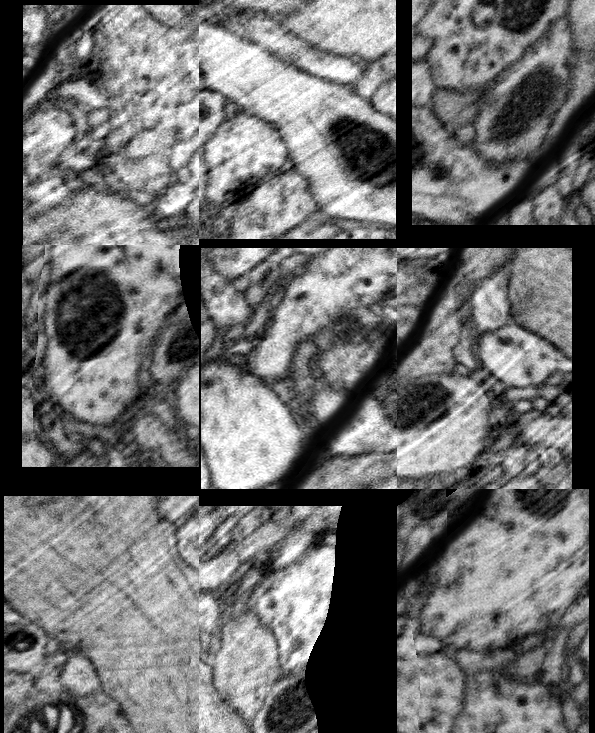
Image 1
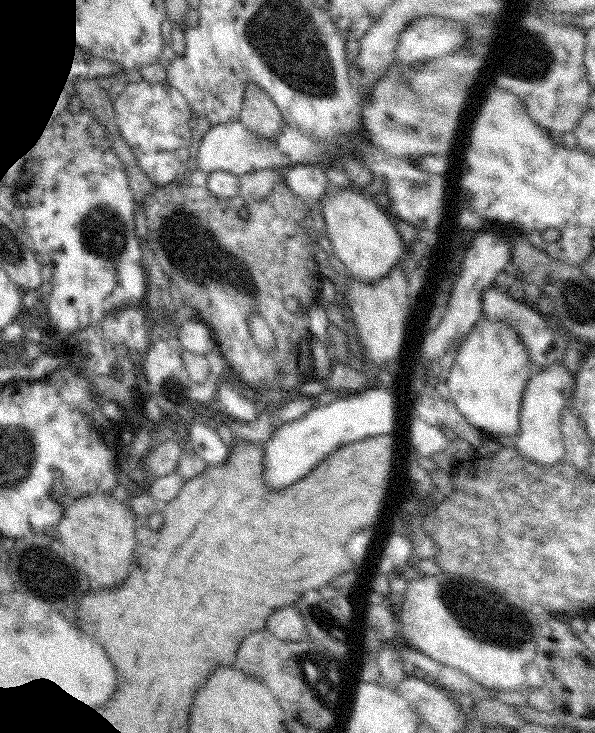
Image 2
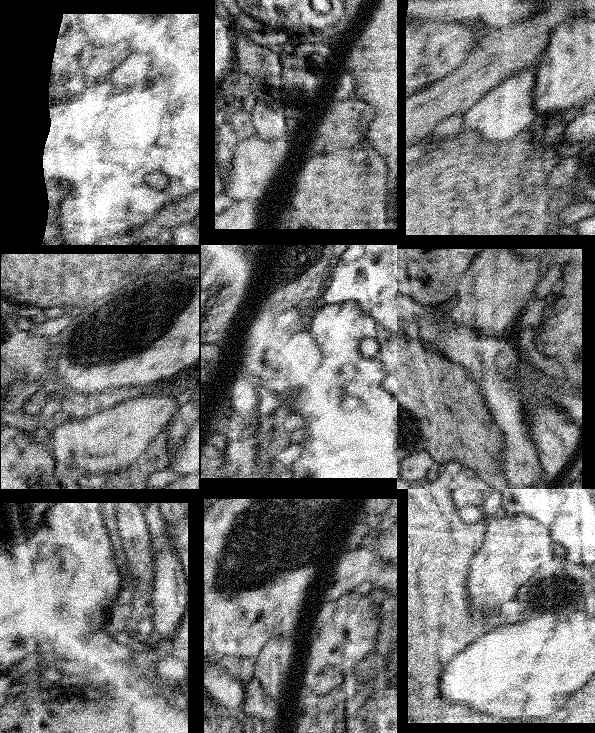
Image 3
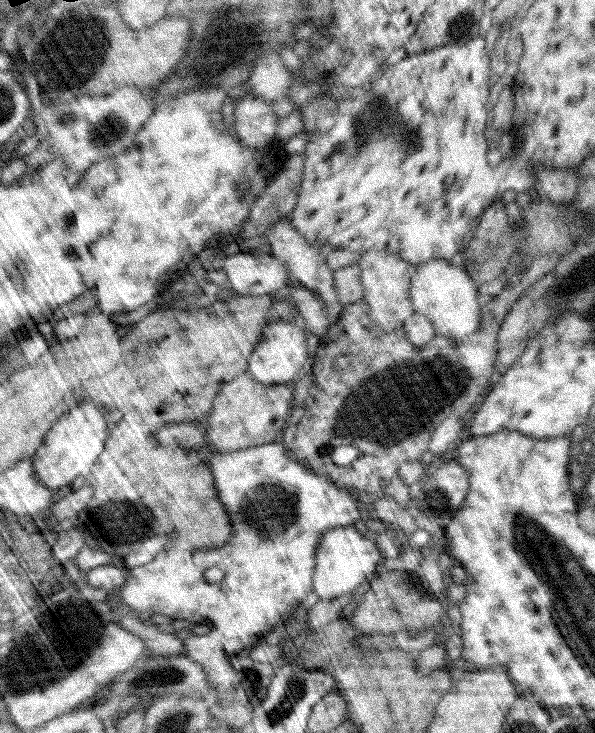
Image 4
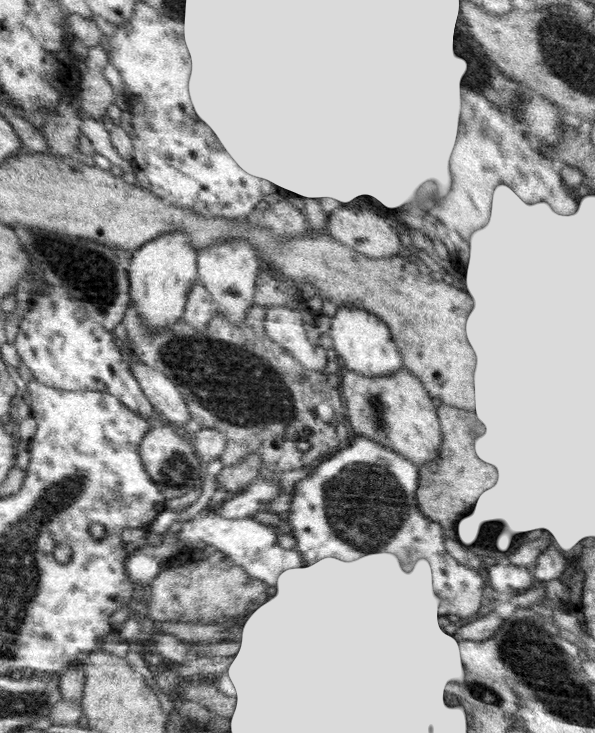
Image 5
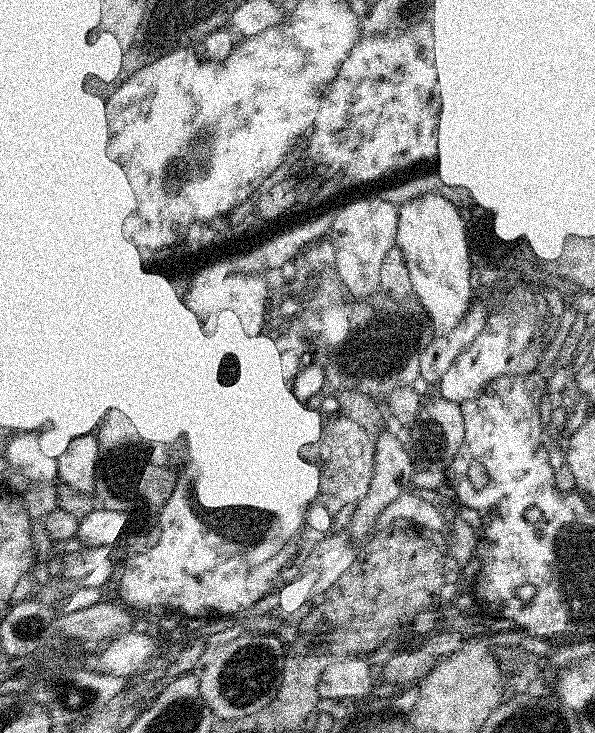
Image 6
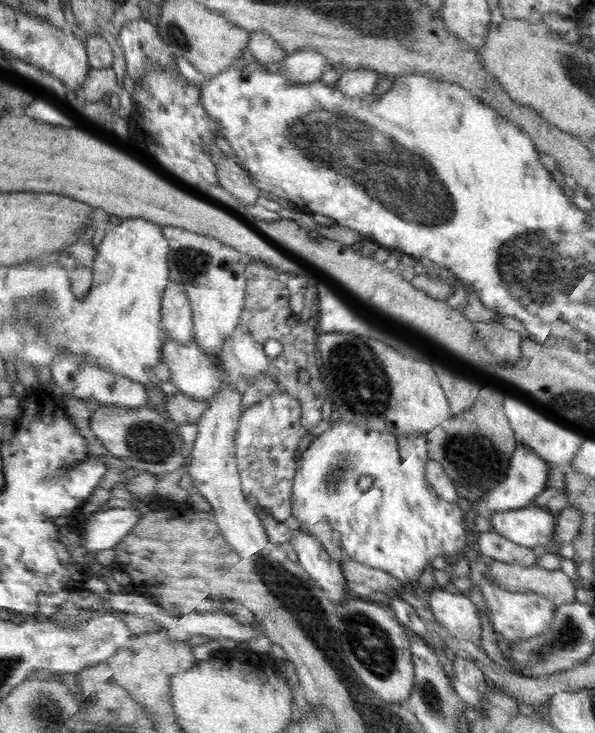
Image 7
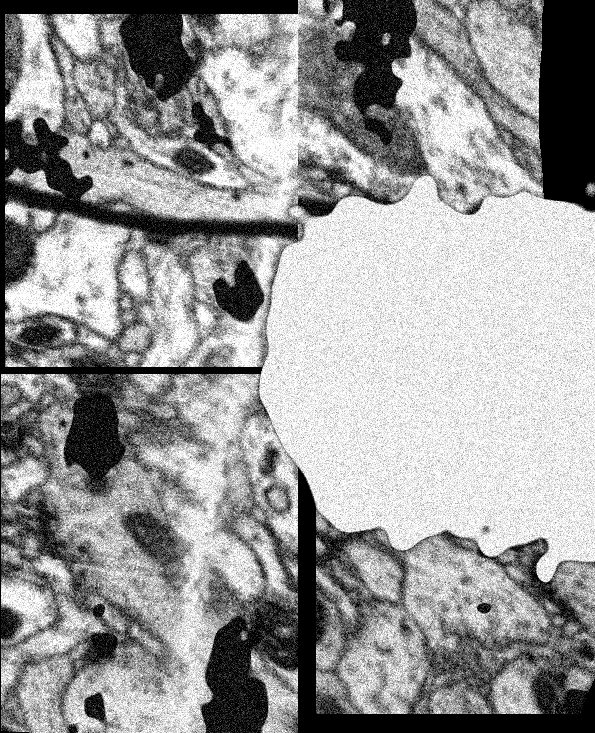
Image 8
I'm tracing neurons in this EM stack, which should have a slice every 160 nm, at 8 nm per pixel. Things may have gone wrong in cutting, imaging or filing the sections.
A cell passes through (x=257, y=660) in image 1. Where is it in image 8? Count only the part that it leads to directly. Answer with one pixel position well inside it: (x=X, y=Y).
(x=40, y=693)

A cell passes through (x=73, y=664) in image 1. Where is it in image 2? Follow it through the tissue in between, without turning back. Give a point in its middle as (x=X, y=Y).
(x=287, y=626)

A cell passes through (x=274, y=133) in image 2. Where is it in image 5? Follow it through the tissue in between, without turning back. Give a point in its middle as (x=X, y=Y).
(x=229, y=269)

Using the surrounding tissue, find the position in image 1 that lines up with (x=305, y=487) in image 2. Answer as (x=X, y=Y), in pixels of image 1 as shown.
(x=68, y=538)

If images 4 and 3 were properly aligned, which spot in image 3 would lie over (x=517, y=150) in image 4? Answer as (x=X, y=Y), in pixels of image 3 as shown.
(x=385, y=543)

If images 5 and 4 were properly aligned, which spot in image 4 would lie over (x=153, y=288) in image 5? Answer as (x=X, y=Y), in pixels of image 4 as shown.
(x=464, y=327)

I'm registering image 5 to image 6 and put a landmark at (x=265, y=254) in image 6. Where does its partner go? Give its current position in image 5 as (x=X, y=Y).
(x=337, y=295)

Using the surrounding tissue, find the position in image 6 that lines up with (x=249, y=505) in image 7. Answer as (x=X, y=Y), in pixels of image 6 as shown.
(x=348, y=519)

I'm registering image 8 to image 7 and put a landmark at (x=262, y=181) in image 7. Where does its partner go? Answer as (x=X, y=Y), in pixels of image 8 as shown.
(x=255, y=156)

